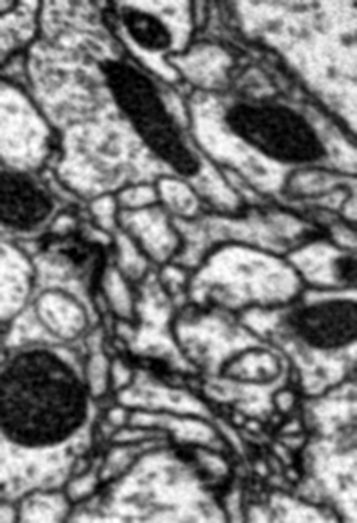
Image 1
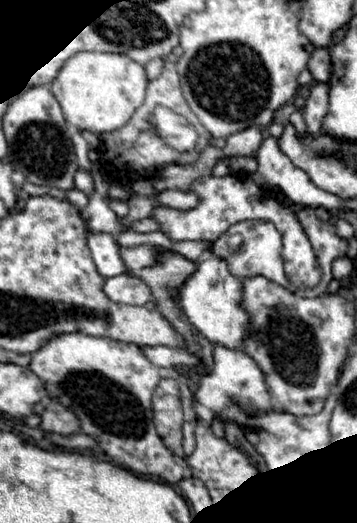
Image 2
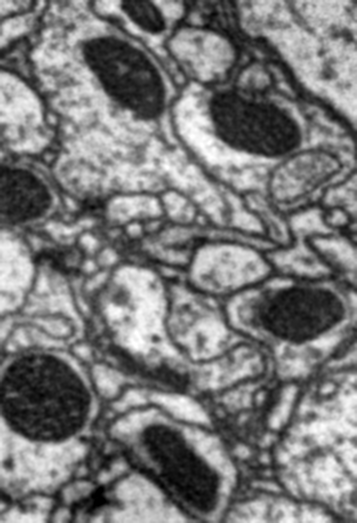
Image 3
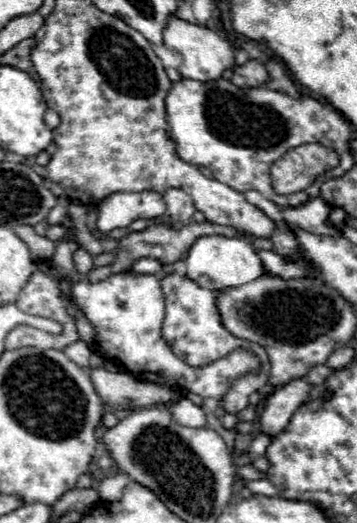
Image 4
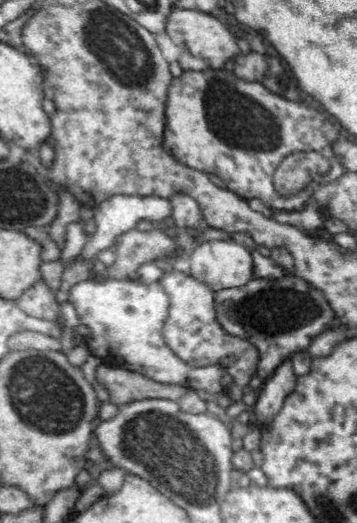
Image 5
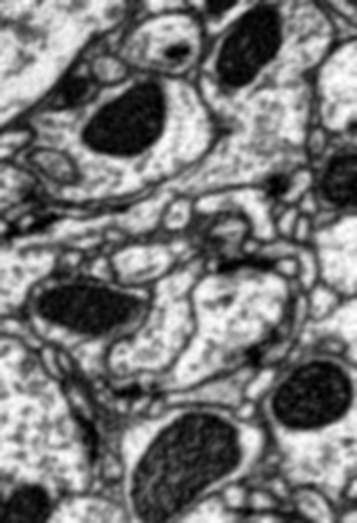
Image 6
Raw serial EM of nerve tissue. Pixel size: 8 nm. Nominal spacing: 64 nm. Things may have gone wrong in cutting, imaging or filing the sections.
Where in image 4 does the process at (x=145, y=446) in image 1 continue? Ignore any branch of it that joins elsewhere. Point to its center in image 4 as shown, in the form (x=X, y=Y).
(x=110, y=489)

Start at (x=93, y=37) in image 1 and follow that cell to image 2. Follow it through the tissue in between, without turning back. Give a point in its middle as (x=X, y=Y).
(x=18, y=284)

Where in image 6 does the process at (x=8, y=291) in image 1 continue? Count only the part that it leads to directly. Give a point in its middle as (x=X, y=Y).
(x=354, y=254)

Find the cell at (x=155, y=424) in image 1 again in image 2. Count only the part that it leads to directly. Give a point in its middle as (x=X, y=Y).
(x=351, y=169)

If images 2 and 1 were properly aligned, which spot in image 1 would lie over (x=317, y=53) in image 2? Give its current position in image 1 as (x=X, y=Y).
(x=66, y=494)

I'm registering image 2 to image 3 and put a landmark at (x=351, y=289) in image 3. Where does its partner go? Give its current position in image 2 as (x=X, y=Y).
(x=288, y=401)

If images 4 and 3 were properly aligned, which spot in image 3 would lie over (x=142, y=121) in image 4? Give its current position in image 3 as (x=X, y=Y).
(x=140, y=126)

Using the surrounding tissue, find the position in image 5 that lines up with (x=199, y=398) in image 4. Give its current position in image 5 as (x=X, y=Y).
(x=201, y=391)

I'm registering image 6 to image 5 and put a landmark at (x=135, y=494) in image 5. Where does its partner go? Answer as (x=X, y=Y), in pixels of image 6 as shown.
(x=210, y=509)

